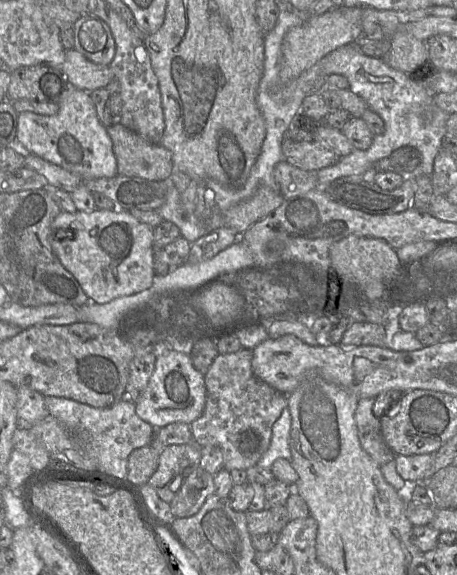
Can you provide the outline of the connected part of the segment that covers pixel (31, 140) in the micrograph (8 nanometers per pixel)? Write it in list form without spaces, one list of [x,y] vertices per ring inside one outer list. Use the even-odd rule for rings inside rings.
[[[68,83],[68,90],[59,101],[59,111],[54,115],[40,115],[30,111],[18,113],[18,146],[24,153],[39,156],[79,175],[84,180],[110,178],[118,174],[117,160],[113,143],[107,128],[100,122],[89,92],[80,90]]]

